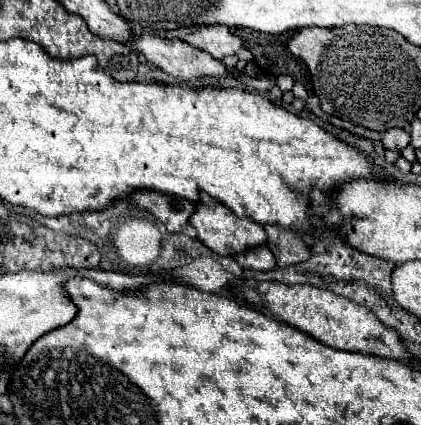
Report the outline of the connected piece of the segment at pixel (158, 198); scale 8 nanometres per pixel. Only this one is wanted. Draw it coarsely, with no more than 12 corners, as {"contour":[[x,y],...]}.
{"contour":[[134,191],[130,201],[178,233],[196,209],[162,191]]}

